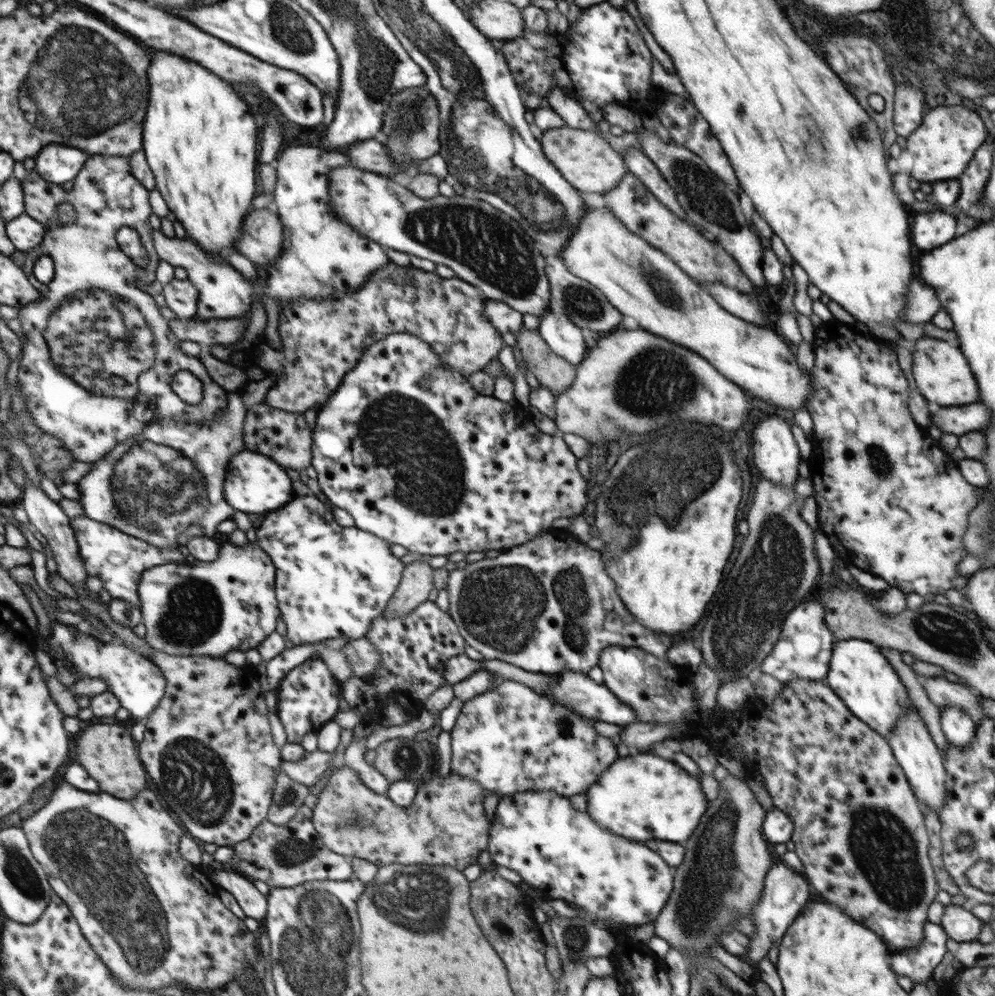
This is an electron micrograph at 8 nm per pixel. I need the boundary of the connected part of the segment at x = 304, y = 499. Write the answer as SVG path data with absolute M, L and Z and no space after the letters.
M307 494L303 496L295 496L290 502L286 503L284 508L278 508L267 513L264 520L260 522L260 526L257 527L257 545L261 546L267 551L268 556L272 559L275 566L275 591L278 608L281 613L281 618L287 626L288 638L294 643L295 646L316 643L328 640L328 638L348 638L358 639L365 636L368 629L371 627L374 619L383 615L384 609L391 600L392 595L396 592L397 586L400 584L403 568L405 564L400 561L399 558L394 556L390 551L389 542L383 541L381 538L370 534L369 532L360 530L356 527L342 527L336 523L332 515L331 507L325 503L323 499L318 499L314 494Z

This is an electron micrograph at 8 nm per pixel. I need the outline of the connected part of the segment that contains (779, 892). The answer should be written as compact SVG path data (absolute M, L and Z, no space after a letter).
M774 860L764 880L764 892L751 910L751 919L756 930L754 935L749 937L750 950L748 950L748 954L741 960L745 964L758 968L758 962L767 957L774 942L779 943L783 939L789 926L803 912L803 906L807 904L808 900L811 900L810 886L804 876L789 868L782 860Z

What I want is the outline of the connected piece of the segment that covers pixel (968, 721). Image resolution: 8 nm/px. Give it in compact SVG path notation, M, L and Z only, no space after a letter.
M943 707L939 719L942 732L950 745L966 748L975 739L977 723L960 707Z

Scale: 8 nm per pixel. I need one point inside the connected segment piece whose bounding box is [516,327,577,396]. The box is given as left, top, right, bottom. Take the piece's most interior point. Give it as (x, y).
(554, 373)

